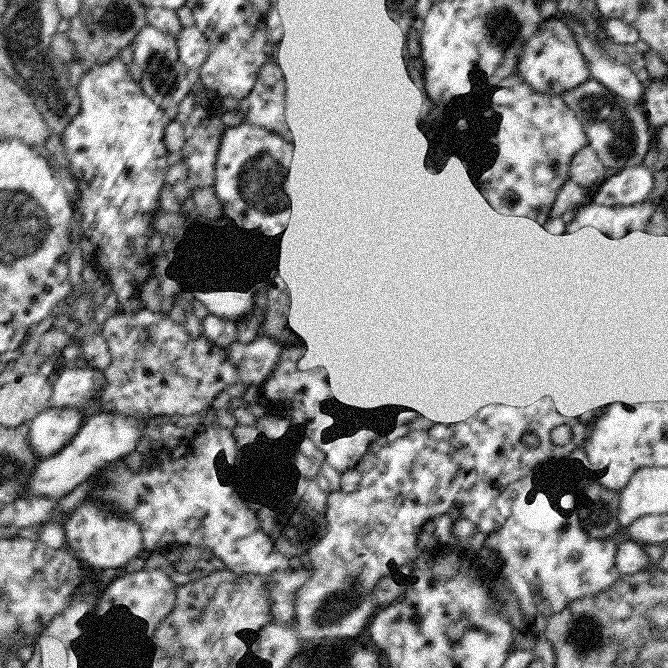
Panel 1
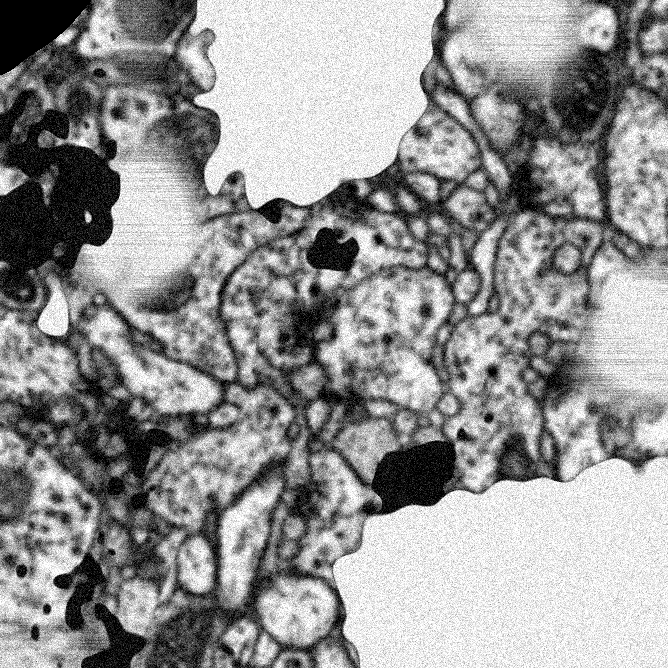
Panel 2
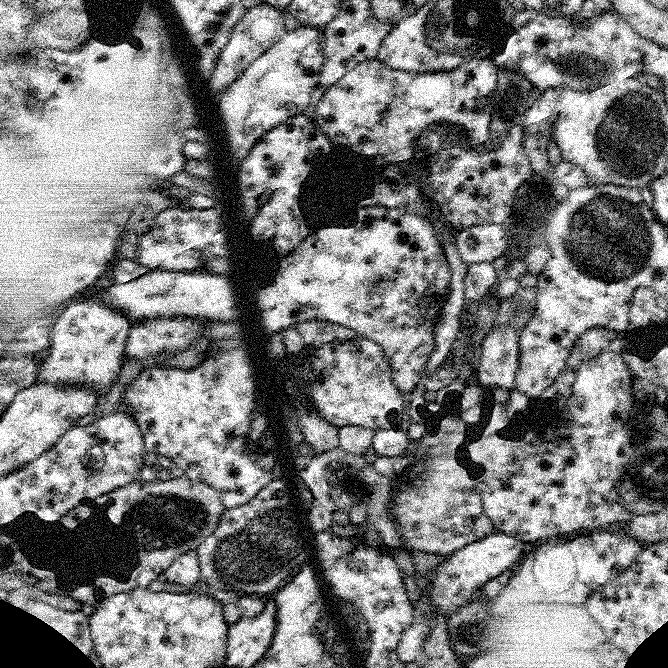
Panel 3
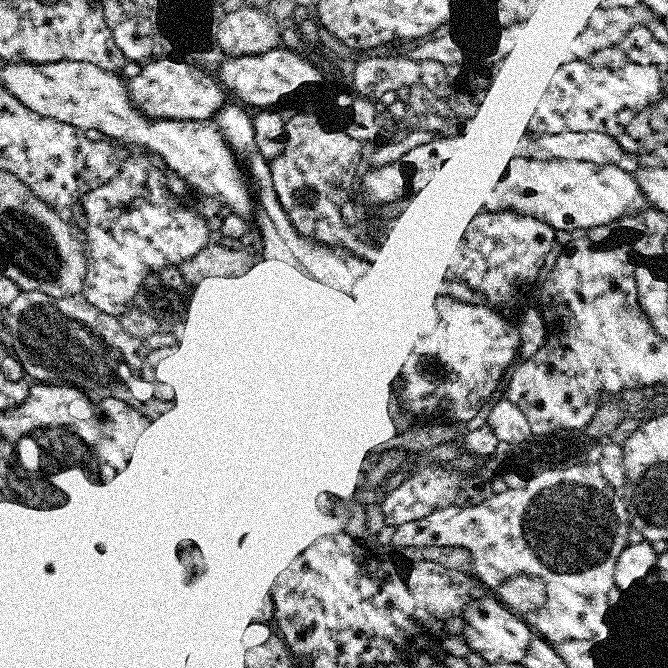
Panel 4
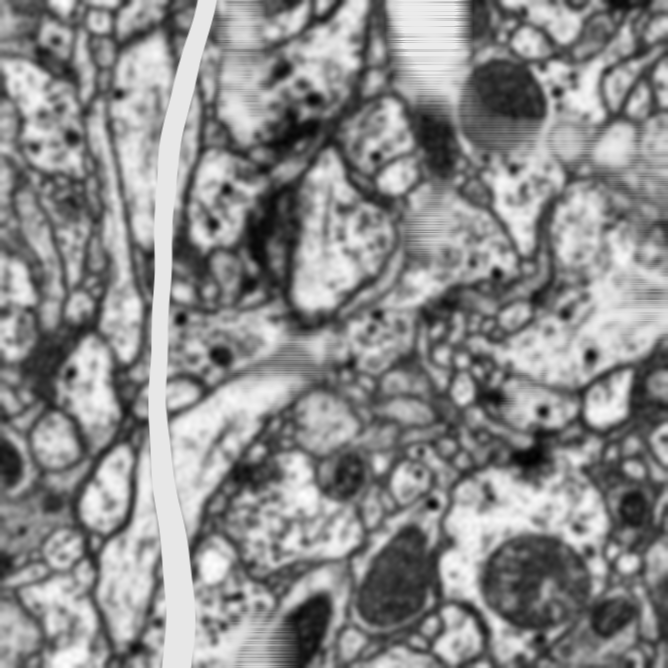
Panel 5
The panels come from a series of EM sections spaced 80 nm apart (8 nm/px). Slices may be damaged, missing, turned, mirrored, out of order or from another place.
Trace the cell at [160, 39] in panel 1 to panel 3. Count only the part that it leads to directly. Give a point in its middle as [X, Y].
[262, 28]

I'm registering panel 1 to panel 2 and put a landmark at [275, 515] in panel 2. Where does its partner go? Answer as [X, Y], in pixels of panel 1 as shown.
[152, 442]

